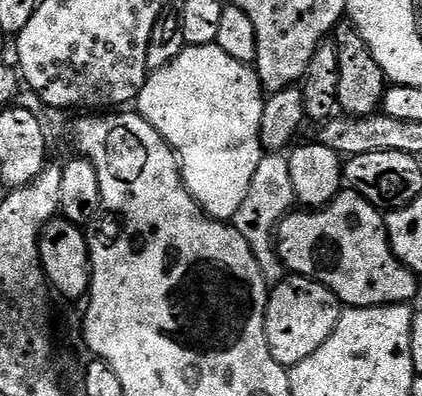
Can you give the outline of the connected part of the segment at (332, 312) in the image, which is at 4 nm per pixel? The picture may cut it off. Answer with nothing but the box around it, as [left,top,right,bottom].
[265,275,341,367]

